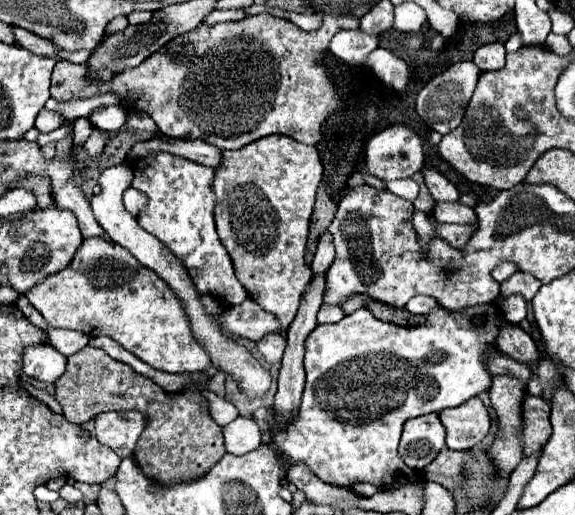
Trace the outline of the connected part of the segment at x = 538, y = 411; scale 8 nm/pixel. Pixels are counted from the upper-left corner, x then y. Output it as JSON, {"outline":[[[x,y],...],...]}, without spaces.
{"outline":[[[526,396],[522,404],[522,442],[524,442],[524,454],[532,456],[542,450],[542,446],[552,436],[552,424],[550,424],[550,404],[544,398]]]}

